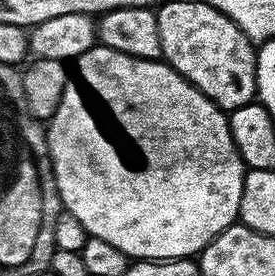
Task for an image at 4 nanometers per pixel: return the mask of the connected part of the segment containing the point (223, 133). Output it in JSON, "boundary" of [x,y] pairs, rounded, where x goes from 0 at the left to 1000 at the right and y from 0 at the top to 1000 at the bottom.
{"boundary":[[[349,163],[335,178],[320,178],[291,210],[265,217],[262,254],[251,261],[240,319],[218,351],[218,380],[204,395],[204,409],[178,431],[167,460],[167,493],[175,496],[175,525],[182,529],[182,565],[189,569],[189,612],[204,641],[204,685],[225,717],[225,746],[236,761],[262,772],[262,786],[276,786],[276,801],[291,801],[291,815],[305,815],[316,855],[345,851],[364,859],[364,873],[396,873],[400,884],[422,888],[422,902],[436,902],[436,917],[469,924],[476,942],[505,938],[687,938],[716,928],[731,909],[775,873],[815,830],[829,830],[865,793],[865,761],[873,757],[873,699],[887,699],[887,641],[898,627],[898,601],[880,587],[873,554],[858,540],[858,525],[844,511],[844,482],[836,478],[836,438],[825,406],[785,384],[771,362],[742,337],[727,337],[727,322],[702,315],[691,297],[655,264],[640,264],[640,250],[625,250],[618,232],[600,221],[567,214],[498,214],[465,192],[436,192],[422,178],[393,178],[389,170]]]}

